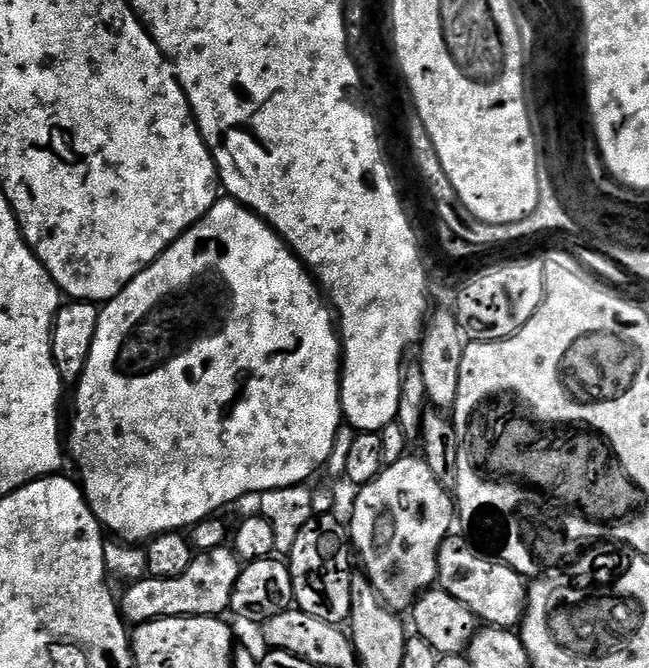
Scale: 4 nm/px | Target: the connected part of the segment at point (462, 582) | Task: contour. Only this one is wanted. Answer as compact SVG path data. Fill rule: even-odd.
M449 535L440 544L439 587L466 605L485 625L519 629L528 605L528 584L521 573L483 552L463 535Z

